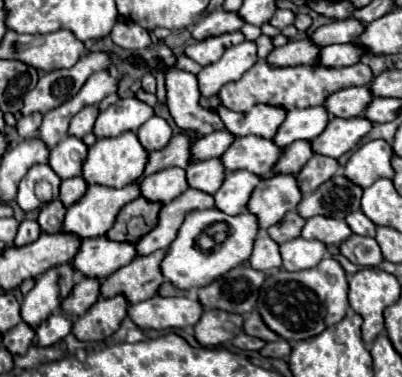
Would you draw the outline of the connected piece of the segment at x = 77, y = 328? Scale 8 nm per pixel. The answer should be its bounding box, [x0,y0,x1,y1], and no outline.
[72,296,128,342]

